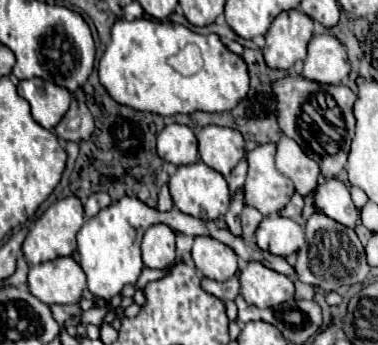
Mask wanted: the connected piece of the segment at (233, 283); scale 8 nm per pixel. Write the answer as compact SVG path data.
M201 278L201 288L221 300L233 300L239 294L239 278L231 278L227 282L213 282L207 278Z

